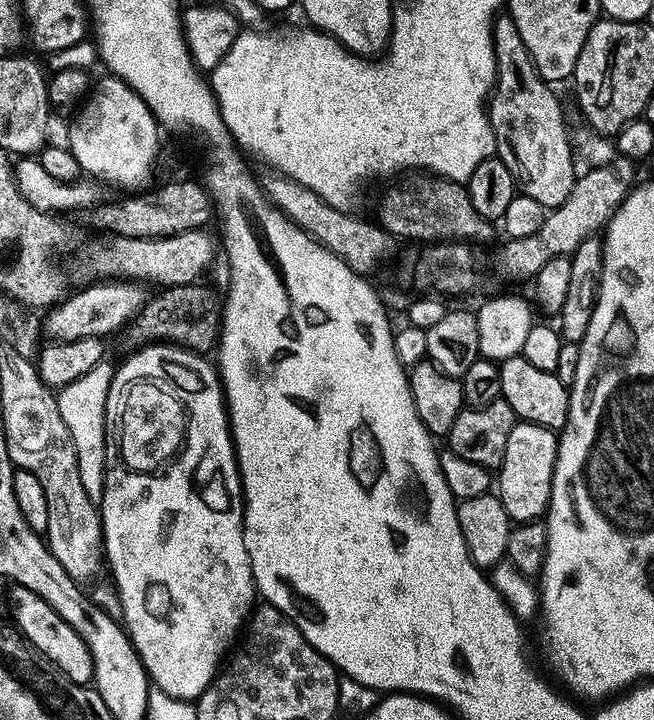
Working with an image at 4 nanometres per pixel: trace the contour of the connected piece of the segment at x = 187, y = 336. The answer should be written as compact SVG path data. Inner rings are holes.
M204 282L181 284L161 291L157 300L149 299L138 317L140 332L152 342L171 342L183 346L193 354L212 354L220 342L220 330L224 322L222 296Z

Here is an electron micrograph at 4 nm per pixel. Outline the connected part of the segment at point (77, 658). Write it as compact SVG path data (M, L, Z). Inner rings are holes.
M17 586L13 587L12 590L12 616L16 619L14 624L21 637L23 637L41 657L44 655L50 663L57 664L61 672L59 672L59 675L63 677L65 681L77 686L91 685L95 674L95 664L94 658L91 657L91 652L86 646L86 642L84 642L82 638L71 629L71 626L67 625L42 598L38 597L37 594L31 593L30 590L26 588Z

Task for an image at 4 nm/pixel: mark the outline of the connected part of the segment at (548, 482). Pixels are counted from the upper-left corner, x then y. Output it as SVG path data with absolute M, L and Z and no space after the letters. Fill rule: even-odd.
M518 422L511 431L503 465L498 470L496 490L513 523L533 523L541 519L551 507L558 448L559 437L549 428Z

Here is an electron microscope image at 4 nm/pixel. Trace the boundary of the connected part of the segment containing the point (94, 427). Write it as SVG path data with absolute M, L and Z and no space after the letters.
M105 362L94 366L90 374L63 388L58 396L62 422L66 422L66 430L70 430L70 438L78 454L78 471L82 474L82 486L86 486L86 494L90 494L90 498L97 506L103 505L104 483L108 473L108 399L114 375L113 365L110 364Z

